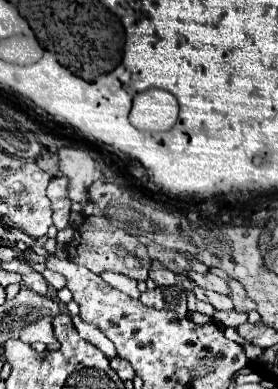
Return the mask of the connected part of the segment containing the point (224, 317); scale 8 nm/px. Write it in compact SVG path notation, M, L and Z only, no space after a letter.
M230 310L230 312L216 312L214 316L212 316L220 326L234 326L234 328L238 328L240 324L244 324L246 320L248 320L248 316L246 314L240 314L240 312L236 312L236 310Z

